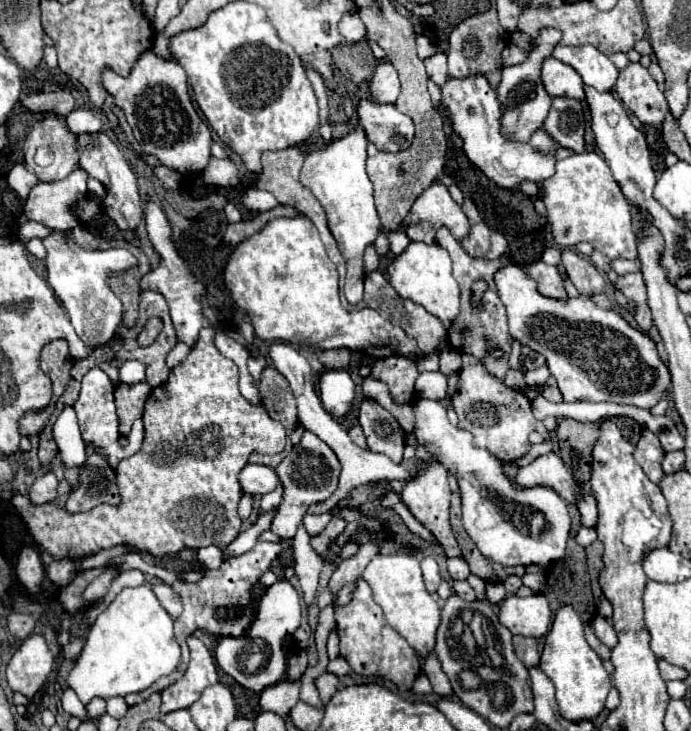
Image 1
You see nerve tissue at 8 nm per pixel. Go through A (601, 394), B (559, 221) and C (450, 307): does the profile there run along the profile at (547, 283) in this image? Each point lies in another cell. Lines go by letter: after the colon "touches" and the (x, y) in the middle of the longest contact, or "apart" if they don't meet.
A: touches (538, 291)
B: apart
C: apart

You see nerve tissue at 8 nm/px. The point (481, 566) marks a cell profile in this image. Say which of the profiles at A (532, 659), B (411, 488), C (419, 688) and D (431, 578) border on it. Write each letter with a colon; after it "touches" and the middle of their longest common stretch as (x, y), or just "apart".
A: apart
B: touches (451, 526)
C: apart
D: apart

